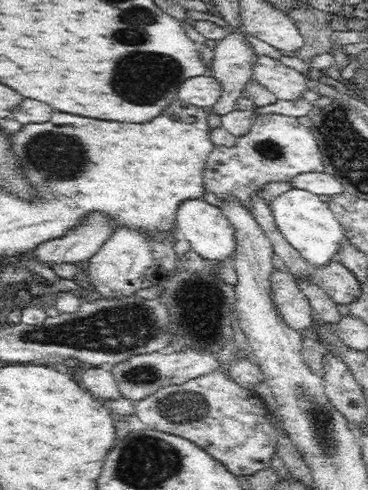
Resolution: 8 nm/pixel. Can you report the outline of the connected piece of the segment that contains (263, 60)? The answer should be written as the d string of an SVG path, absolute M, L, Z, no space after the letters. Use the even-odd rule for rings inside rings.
M258 55L258 60L254 62L252 70L252 78L273 92L277 100L298 100L308 90L308 77L291 67L285 66L280 59Z

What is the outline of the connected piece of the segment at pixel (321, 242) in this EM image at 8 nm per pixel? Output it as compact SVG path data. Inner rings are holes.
M294 187L280 194L278 198L274 198L269 205L278 229L282 231L284 238L298 250L307 264L312 264L317 268L333 260L334 254L340 250L346 236L325 197Z

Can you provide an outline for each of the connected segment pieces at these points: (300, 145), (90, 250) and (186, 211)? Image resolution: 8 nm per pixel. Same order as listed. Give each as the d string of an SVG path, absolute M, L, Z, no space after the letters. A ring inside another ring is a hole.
M260 114L246 134L237 138L234 146L213 146L203 171L204 186L216 194L218 200L233 196L250 210L256 194L268 182L292 182L303 173L325 173L322 153L310 127L302 125L296 117L282 114Z
M92 214L62 238L43 242L30 255L50 268L62 262L89 260L115 230L102 214Z
M202 198L184 200L176 214L176 228L179 236L190 243L191 250L204 260L217 260L231 264L231 257L234 256L234 250L236 250L236 235L234 227L220 207L206 203Z

